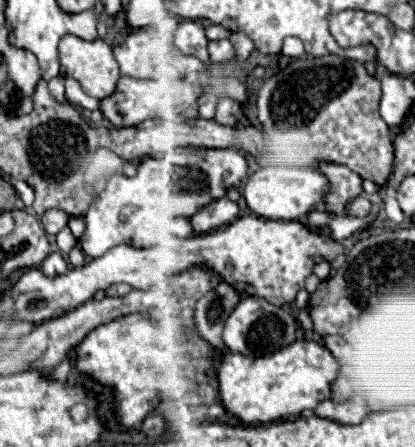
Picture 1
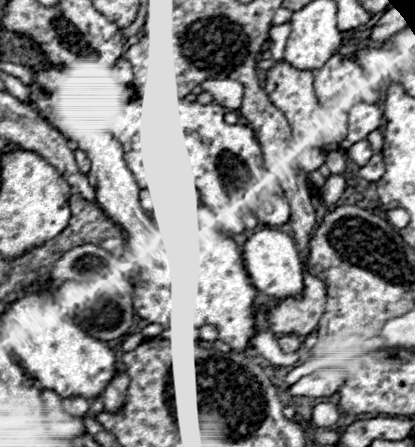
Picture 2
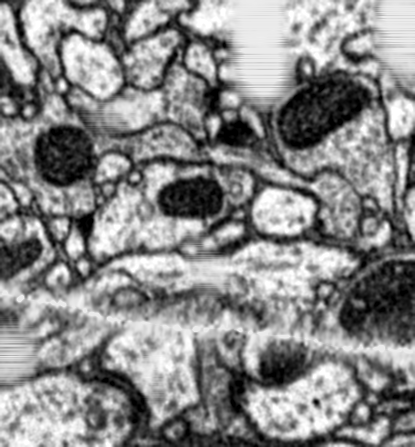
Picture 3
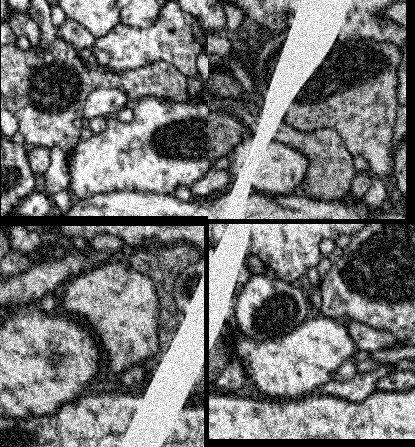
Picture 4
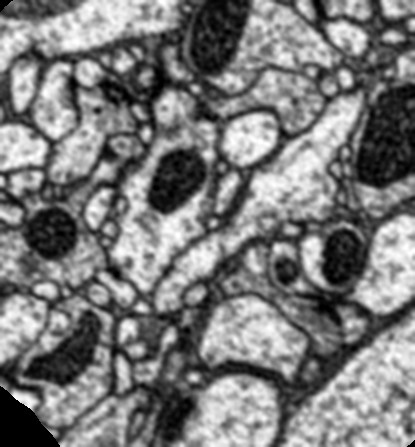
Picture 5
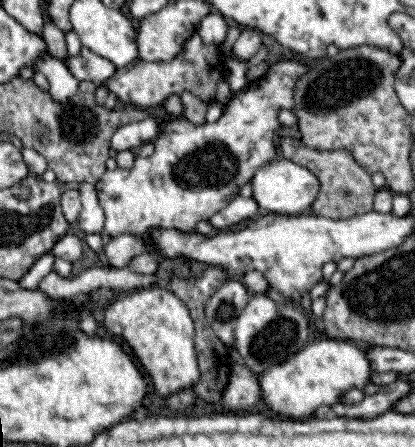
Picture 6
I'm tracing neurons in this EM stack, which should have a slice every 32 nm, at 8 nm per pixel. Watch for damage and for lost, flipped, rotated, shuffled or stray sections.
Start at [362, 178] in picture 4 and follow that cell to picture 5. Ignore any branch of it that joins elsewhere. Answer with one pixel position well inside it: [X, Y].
[328, 84]

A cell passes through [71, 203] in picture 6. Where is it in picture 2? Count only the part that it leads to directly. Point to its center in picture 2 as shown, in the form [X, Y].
[121, 72]

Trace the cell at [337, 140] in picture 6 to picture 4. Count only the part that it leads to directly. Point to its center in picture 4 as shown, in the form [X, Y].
[348, 85]

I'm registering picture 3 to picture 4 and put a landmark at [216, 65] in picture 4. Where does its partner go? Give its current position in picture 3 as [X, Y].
[231, 118]

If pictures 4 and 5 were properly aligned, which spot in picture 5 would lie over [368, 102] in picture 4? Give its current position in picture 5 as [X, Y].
[267, 27]

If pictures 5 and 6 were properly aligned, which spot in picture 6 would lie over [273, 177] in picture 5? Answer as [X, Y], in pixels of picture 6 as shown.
[279, 233]

